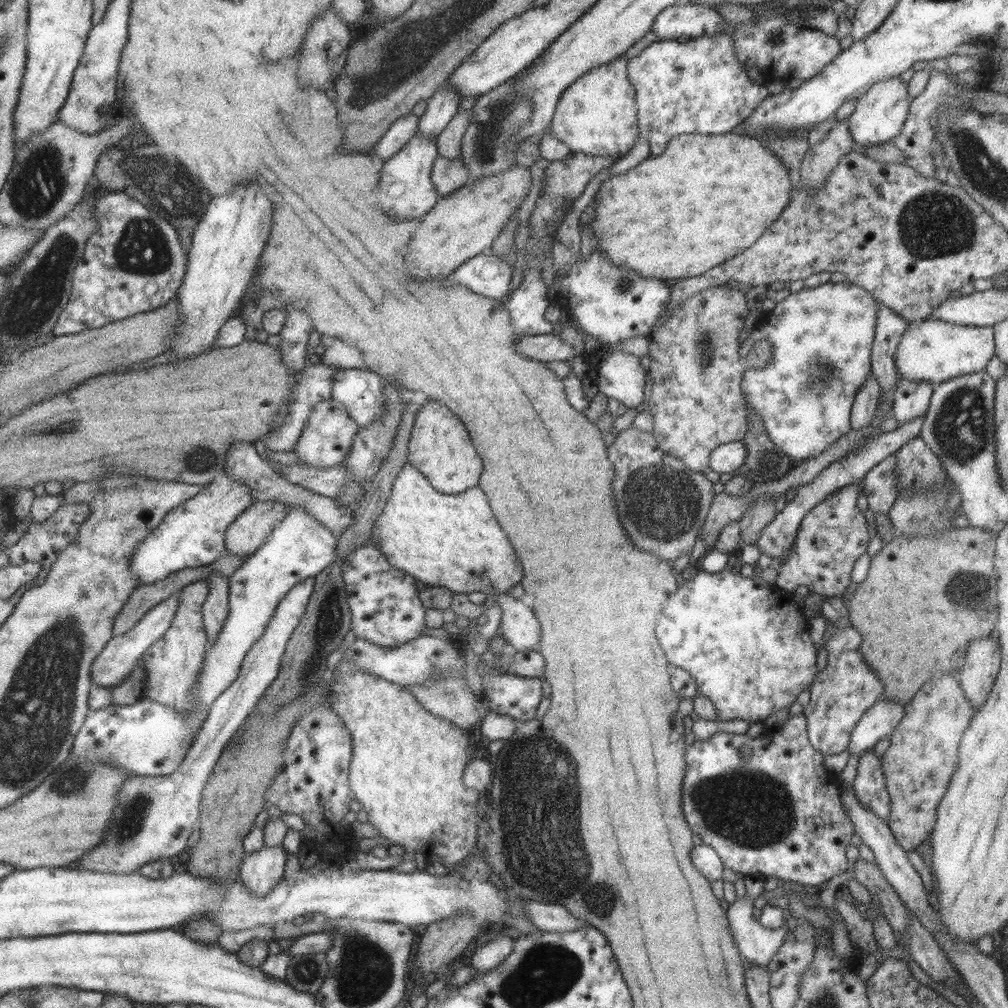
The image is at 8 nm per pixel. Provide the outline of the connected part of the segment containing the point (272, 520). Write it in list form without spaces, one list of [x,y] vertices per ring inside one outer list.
[[[253,501],[225,530],[227,554],[244,558],[266,542],[266,536],[286,516],[288,506],[279,502]]]

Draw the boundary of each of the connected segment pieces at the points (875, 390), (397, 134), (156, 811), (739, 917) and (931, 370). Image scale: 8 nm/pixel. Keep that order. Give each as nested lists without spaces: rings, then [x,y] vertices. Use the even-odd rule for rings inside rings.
[[[869,371],[865,381],[863,381],[863,384],[861,384],[861,387],[855,393],[850,410],[850,428],[853,431],[863,430],[863,427],[869,425],[871,417],[875,415],[879,390],[881,390],[879,383],[875,382],[877,382],[877,379]]]
[[[409,113],[391,123],[381,139],[373,146],[373,156],[377,160],[386,161],[401,149],[417,131],[419,118]]]
[[[313,577],[295,583],[277,603],[265,631],[245,653],[237,677],[209,705],[207,717],[175,771],[161,776],[133,776],[121,784],[111,812],[111,822],[107,824],[97,846],[77,858],[80,863],[78,868],[83,866],[87,871],[119,875],[137,872],[146,862],[163,858],[176,860],[182,855],[187,848],[186,840],[197,825],[201,793],[208,776],[224,746],[244,724],[261,694],[277,676],[287,640],[305,613],[305,606],[313,592],[312,584]]]
[[[748,876],[743,878],[745,895],[737,901],[733,901],[725,908],[727,913],[727,921],[729,921],[729,933],[735,941],[739,956],[743,959],[746,966],[763,966],[770,962],[770,959],[775,954],[775,951],[779,949],[779,945],[783,943],[783,937],[785,937],[785,930],[781,927],[779,929],[766,929],[759,924],[759,921],[753,918],[753,900],[759,897],[759,894],[763,892],[763,882],[751,879]]]
[[[927,317],[918,323],[908,323],[895,348],[895,370],[901,378],[927,380],[935,385],[945,380],[984,370],[994,356],[991,326],[963,326]]]

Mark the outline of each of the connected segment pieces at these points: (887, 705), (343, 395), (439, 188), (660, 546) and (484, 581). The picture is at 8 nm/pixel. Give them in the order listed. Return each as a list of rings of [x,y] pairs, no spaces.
[[[879,699],[870,706],[849,734],[846,750],[851,756],[859,756],[871,749],[875,743],[889,736],[904,713],[904,704],[889,699]]]
[[[365,368],[338,369],[331,378],[331,398],[341,402],[358,428],[369,426],[385,412],[381,377]]]
[[[438,154],[431,164],[430,179],[435,192],[442,198],[467,184],[469,173],[461,159],[447,159]]]
[[[632,426],[615,433],[613,443],[605,451],[613,469],[615,510],[631,542],[642,552],[650,552],[666,562],[691,550],[714,498],[712,484],[705,475],[663,452],[651,433]]]
[[[405,462],[405,466],[399,470],[399,474],[395,478],[393,487],[391,490],[391,495],[386,504],[384,505],[381,515],[375,520],[373,528],[371,528],[370,537],[367,543],[377,540],[377,545],[379,545],[379,551],[383,554],[383,557],[387,560],[389,565],[402,570],[403,572],[412,576],[416,582],[424,583],[425,585],[434,587],[445,587],[452,593],[465,593],[470,592],[484,592],[485,594],[500,595],[507,593],[509,588],[519,584],[521,578],[523,578],[523,571],[521,568],[521,563],[507,540],[507,535],[499,528],[497,520],[493,518],[491,510],[489,510],[489,504],[485,494],[476,486],[469,488],[460,494],[442,494],[435,491],[429,484],[429,482],[423,477],[416,468],[413,468],[409,462]]]

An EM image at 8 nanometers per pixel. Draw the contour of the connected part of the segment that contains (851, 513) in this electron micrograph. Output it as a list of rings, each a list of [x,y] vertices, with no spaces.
[[[858,483],[848,484],[818,502],[801,520],[792,552],[776,575],[775,585],[786,591],[806,586],[822,598],[839,597],[850,583],[853,565],[870,541],[864,515],[857,509]]]

